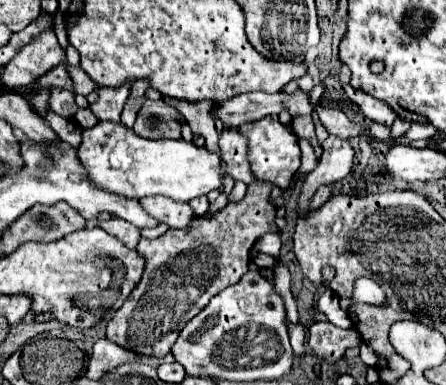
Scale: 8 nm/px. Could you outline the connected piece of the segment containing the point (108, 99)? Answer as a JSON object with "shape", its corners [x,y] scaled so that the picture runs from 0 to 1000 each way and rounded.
{"shape":[[[269,221],[269,226],[224,226],[220,231],[220,262],[202,273],[206,294],[224,309],[224,314],[251,314],[265,319],[269,314],[269,294],[278,283],[278,268],[287,257],[291,242],[291,221]]]}

